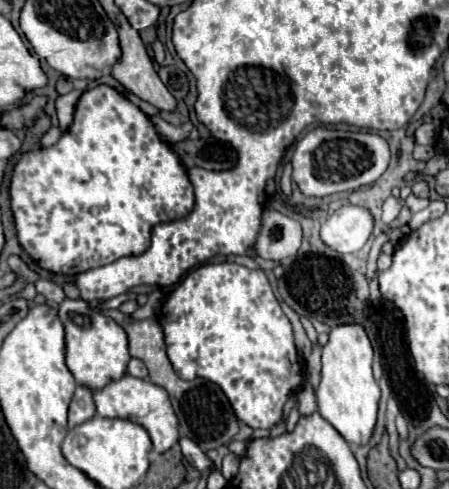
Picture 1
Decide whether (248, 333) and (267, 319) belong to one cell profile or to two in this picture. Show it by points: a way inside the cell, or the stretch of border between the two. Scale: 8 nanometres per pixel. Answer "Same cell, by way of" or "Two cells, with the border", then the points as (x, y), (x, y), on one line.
Same cell, by way of (260, 325)

